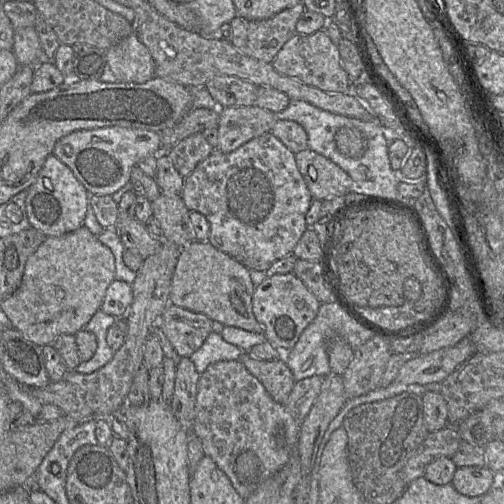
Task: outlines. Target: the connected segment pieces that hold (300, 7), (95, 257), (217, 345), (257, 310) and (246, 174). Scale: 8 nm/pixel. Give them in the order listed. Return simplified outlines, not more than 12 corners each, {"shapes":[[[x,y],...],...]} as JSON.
{"shapes":[[[302,2],[265,20],[236,16],[230,43],[272,63],[296,34]],[[85,226],[47,237],[1,308],[27,340],[75,335],[115,258]],[[211,332],[189,358],[201,374],[218,361],[240,360],[246,353]],[[294,274],[268,276],[252,310],[289,352],[321,303]],[[271,132],[184,179],[208,242],[249,270],[292,255],[313,200]]]}

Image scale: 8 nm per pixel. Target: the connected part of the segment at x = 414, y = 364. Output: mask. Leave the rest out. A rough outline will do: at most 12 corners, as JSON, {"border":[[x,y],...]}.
{"border":[[468,336],[415,355],[395,382],[441,383],[475,353]]}

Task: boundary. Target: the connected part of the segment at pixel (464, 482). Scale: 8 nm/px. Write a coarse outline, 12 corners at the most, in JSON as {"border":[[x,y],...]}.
{"border":[[487,466],[456,469],[451,484],[465,496],[481,497],[495,475]]}

